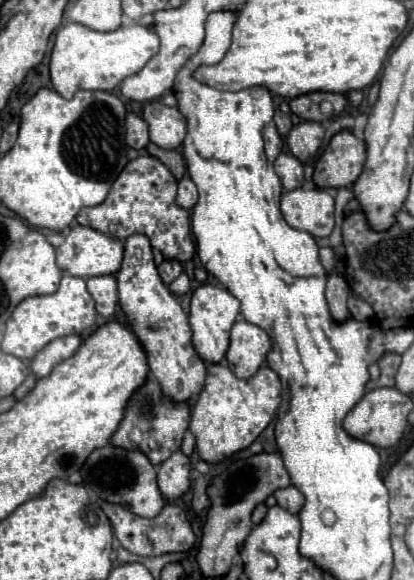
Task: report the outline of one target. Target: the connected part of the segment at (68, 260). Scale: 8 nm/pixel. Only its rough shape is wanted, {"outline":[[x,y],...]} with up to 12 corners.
{"outline":[[73,226],[55,250],[71,276],[115,274],[123,242]]}

